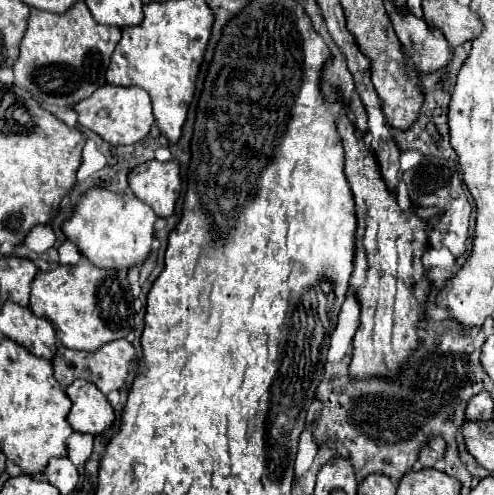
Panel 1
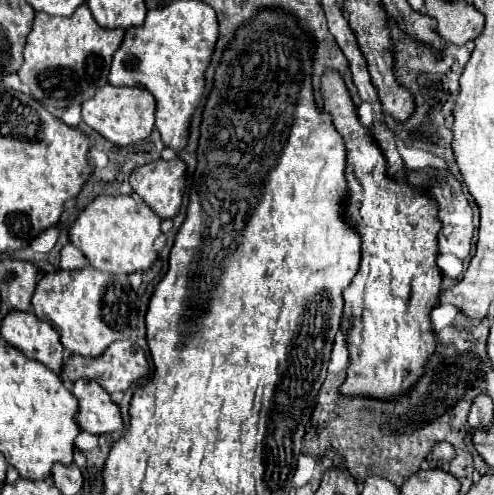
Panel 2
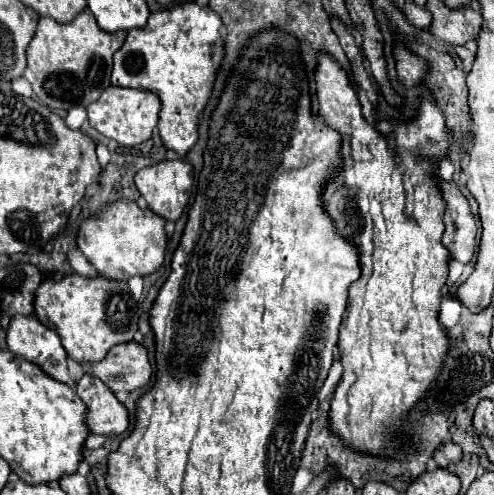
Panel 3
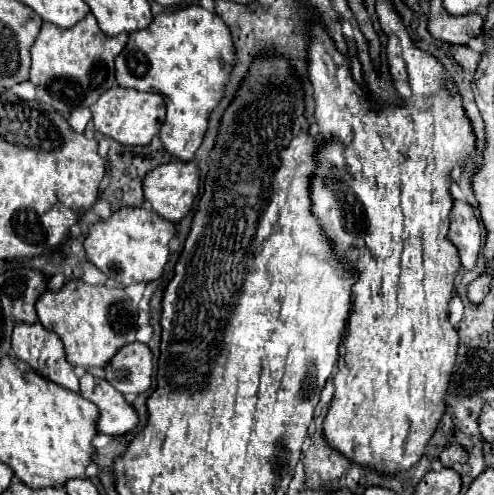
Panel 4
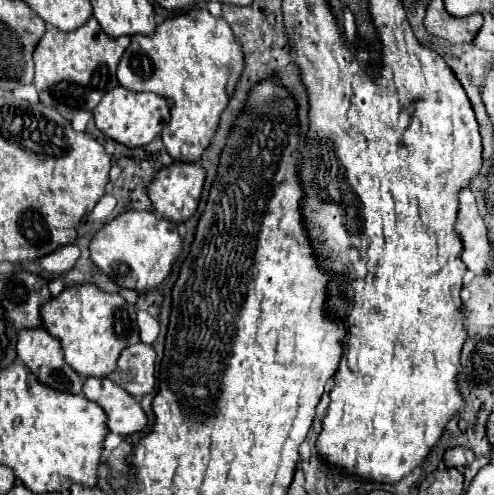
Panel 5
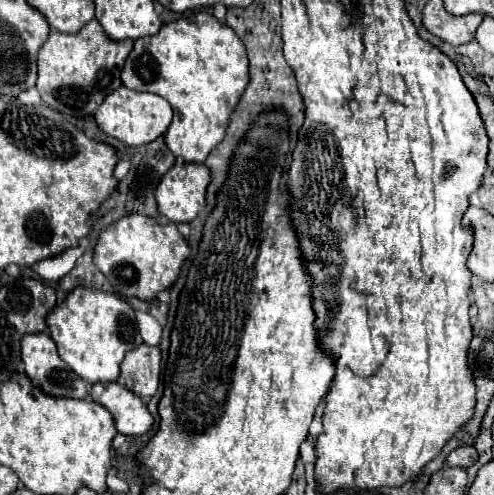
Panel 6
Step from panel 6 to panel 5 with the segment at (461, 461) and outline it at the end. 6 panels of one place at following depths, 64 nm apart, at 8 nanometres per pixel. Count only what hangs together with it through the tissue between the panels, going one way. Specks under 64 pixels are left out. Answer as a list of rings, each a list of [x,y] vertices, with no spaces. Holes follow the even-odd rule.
[[[454,446],[454,448],[448,448],[444,454],[446,468],[464,468],[464,466],[472,464],[472,460],[474,460],[474,452],[470,448]]]

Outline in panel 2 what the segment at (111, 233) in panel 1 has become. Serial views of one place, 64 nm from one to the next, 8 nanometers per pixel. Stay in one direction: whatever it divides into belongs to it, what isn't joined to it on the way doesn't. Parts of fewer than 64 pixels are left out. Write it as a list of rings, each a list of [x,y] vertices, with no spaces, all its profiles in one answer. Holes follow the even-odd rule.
[[[96,196],[68,230],[70,242],[82,250],[88,264],[112,274],[148,270],[156,260],[154,240],[160,236],[160,218],[134,196]]]

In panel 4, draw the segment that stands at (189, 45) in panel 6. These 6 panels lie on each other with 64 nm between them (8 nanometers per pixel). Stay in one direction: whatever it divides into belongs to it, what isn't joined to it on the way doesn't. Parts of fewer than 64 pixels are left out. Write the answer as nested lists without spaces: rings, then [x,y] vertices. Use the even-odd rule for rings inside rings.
[[[190,4],[174,12],[162,12],[154,16],[148,28],[130,32],[124,50],[116,58],[116,82],[118,86],[160,94],[166,104],[166,118],[160,128],[160,140],[164,148],[174,158],[194,160],[194,152],[200,148],[204,132],[208,128],[208,114],[214,110],[214,106],[218,106],[224,94],[224,84],[232,70],[232,56],[232,36],[228,36],[228,26],[224,24],[224,20],[198,4]]]

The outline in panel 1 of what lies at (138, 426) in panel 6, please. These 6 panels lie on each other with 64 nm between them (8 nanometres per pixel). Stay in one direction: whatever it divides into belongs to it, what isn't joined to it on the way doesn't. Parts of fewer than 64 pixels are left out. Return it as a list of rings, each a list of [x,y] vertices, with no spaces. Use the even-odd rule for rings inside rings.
[[[74,380],[66,388],[66,394],[72,402],[66,420],[76,432],[100,434],[112,424],[114,410],[108,404],[106,396],[92,382]]]

